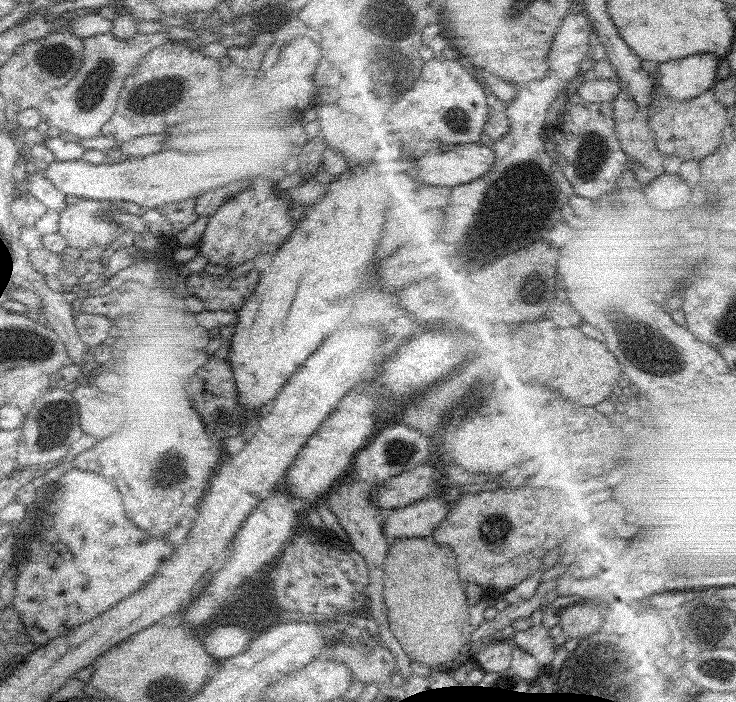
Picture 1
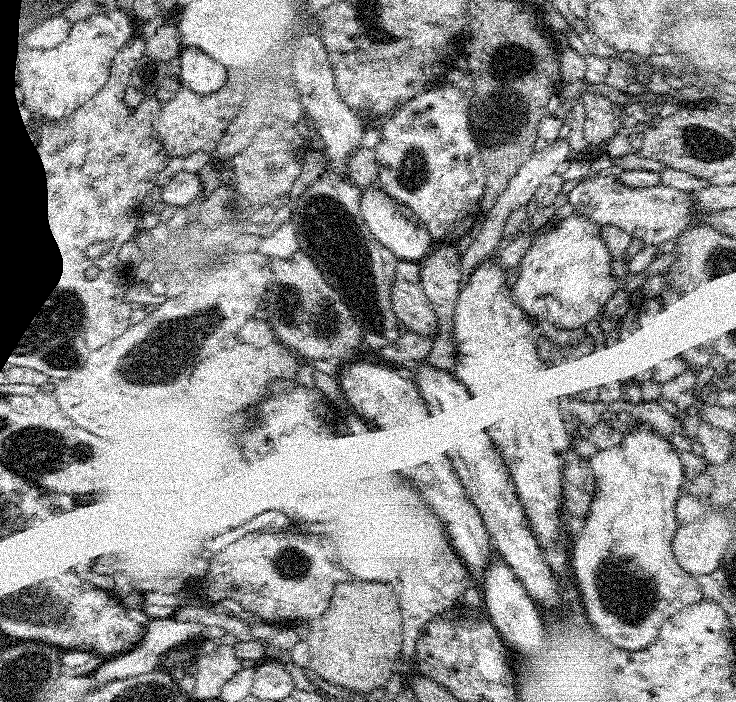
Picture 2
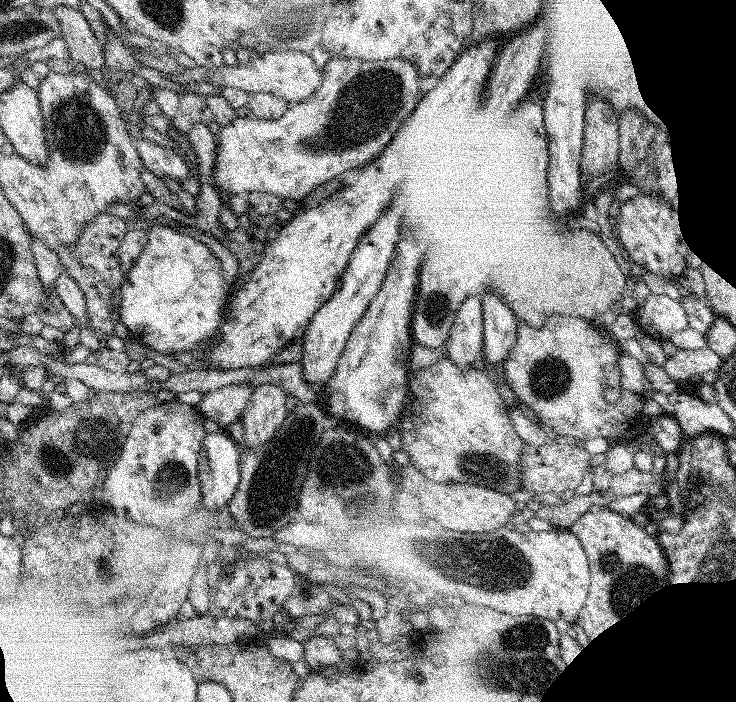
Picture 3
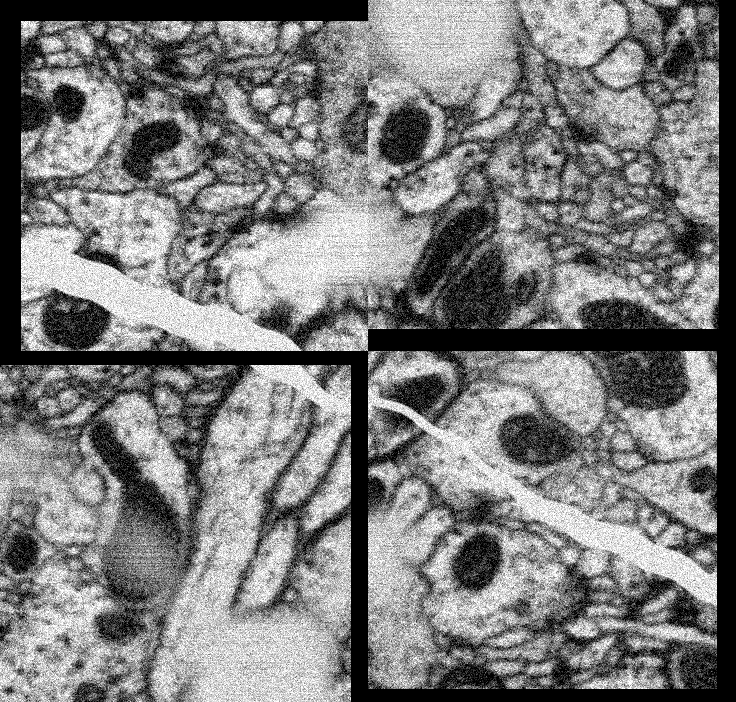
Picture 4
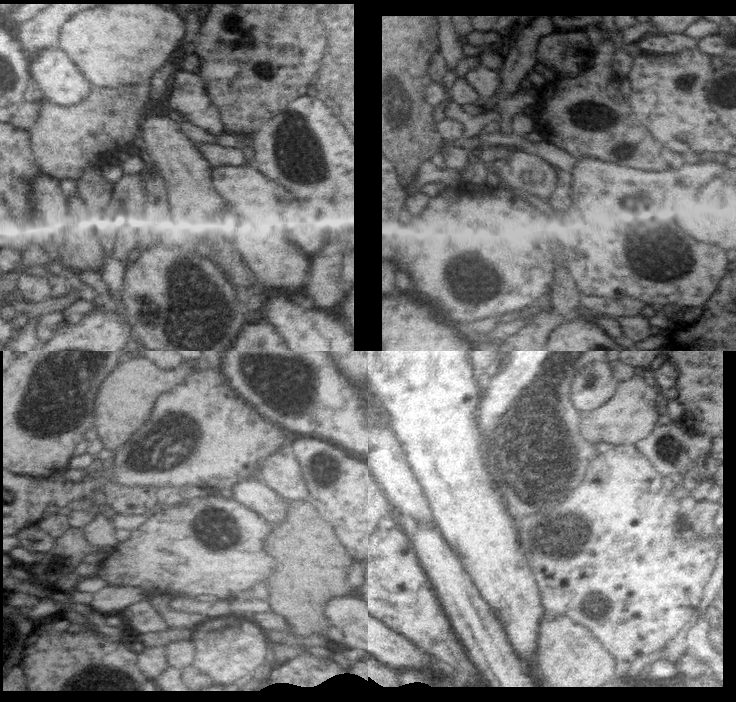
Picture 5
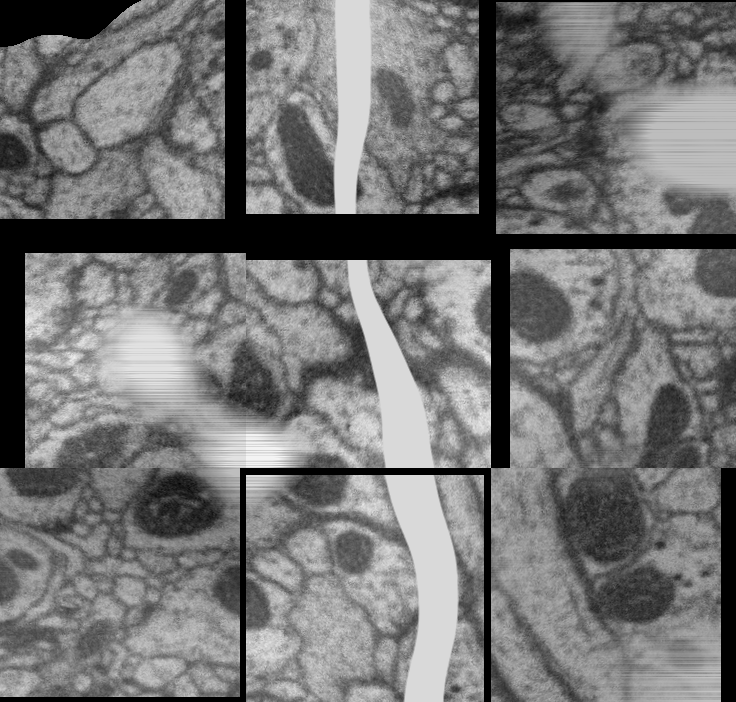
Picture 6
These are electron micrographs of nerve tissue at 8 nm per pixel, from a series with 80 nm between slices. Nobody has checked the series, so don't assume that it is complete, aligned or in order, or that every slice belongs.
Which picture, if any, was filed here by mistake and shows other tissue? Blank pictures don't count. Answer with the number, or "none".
none

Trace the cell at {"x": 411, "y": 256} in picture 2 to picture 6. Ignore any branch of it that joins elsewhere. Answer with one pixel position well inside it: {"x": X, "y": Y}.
{"x": 285, "y": 271}

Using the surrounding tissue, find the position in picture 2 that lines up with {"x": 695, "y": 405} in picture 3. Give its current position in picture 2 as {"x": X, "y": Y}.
{"x": 167, "y": 646}

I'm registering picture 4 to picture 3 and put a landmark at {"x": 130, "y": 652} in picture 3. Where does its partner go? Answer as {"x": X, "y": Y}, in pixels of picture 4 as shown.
{"x": 526, "y": 22}

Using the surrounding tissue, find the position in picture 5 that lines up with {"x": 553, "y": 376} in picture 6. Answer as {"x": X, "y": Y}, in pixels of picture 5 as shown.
{"x": 481, "y": 337}

